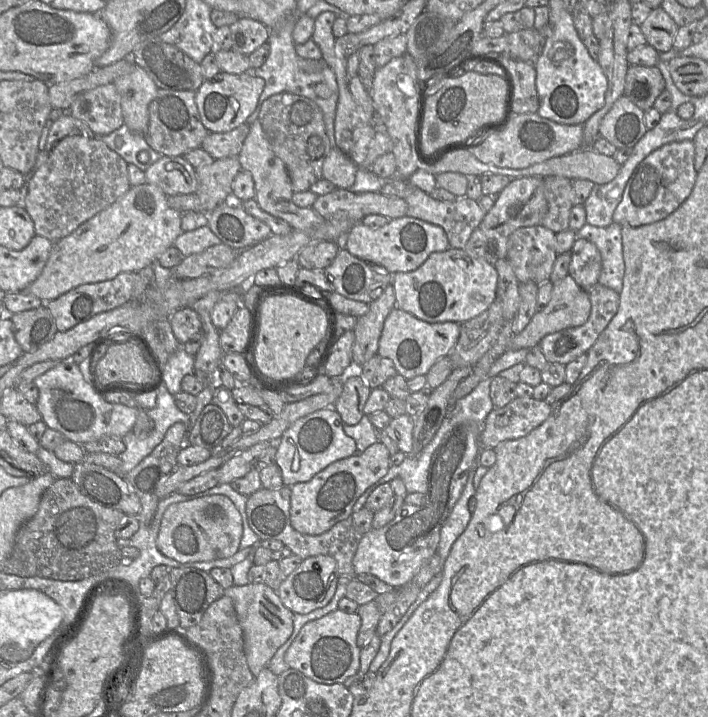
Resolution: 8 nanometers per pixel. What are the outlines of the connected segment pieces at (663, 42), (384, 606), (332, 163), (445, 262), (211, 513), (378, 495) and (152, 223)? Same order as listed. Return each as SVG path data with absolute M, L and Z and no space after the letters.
M661 7L651 10L648 17L640 24L647 44L659 53L668 52L673 47L674 38L679 26Z
M397 589L391 592L378 594L372 601L358 606L356 613L361 618L361 626L357 635L357 646L362 649L376 634L377 624L397 598Z
M338 147L331 148L322 166L322 178L332 182L337 189L349 189L355 182L358 166Z
M449 248L442 252L432 253L414 271L395 273L391 285L395 290L396 307L416 318L429 323L463 323L483 313L494 302L497 293L498 273L494 265L486 260L471 256L463 249Z
M209 495L169 505L160 523L156 545L164 556L180 563L206 562L235 554L242 533L241 514L234 503L224 495Z
M389 482L376 487L367 498L364 508L375 512L372 529L380 529L396 516L406 497L394 495Z
M148 183L133 186L112 205L54 243L39 277L20 293L33 295L45 303L80 285L111 280L121 273L138 272L156 263L159 255L173 246L182 232L181 213L170 207L161 189Z

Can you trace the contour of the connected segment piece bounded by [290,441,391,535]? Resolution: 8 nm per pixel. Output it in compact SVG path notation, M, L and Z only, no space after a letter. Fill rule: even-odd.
M378 441L360 454L333 462L309 481L291 486L290 522L293 528L301 534L319 535L351 517L358 498L387 474L390 456L387 447Z

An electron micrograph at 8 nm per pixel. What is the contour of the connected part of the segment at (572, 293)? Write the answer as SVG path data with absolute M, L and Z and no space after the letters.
M567 275L558 284L554 284L551 299L546 307L535 313L524 330L512 335L507 349L530 349L539 345L542 338L548 334L583 325L588 320L590 312L591 302L588 292L583 290L570 275Z

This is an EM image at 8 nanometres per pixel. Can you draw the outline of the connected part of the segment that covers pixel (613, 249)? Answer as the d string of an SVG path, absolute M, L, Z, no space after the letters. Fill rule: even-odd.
M612 222L607 227L597 227L586 223L576 233L594 243L601 254L602 269L598 283L620 293L625 273L621 225Z

